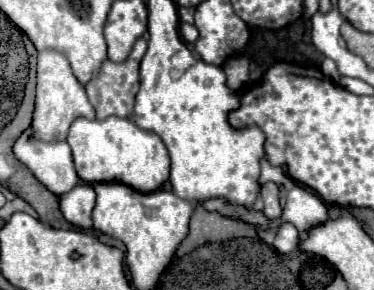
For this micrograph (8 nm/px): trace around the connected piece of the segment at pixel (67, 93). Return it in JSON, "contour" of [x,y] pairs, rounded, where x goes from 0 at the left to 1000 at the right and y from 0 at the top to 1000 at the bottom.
{"contour":[[[107,176],[102,183],[102,293],[96,293],[96,376],[86,410],[86,452],[96,479],[112,486],[166,486],[182,466],[182,438],[198,410],[230,403],[251,410],[251,369],[230,334],[225,293],[193,259],[193,231],[171,183],[160,176]]]}

